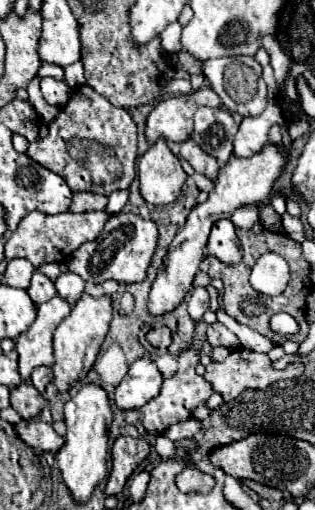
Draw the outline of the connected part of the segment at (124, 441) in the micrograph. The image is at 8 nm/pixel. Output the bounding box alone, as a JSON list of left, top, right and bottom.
[105,436,149,494]

